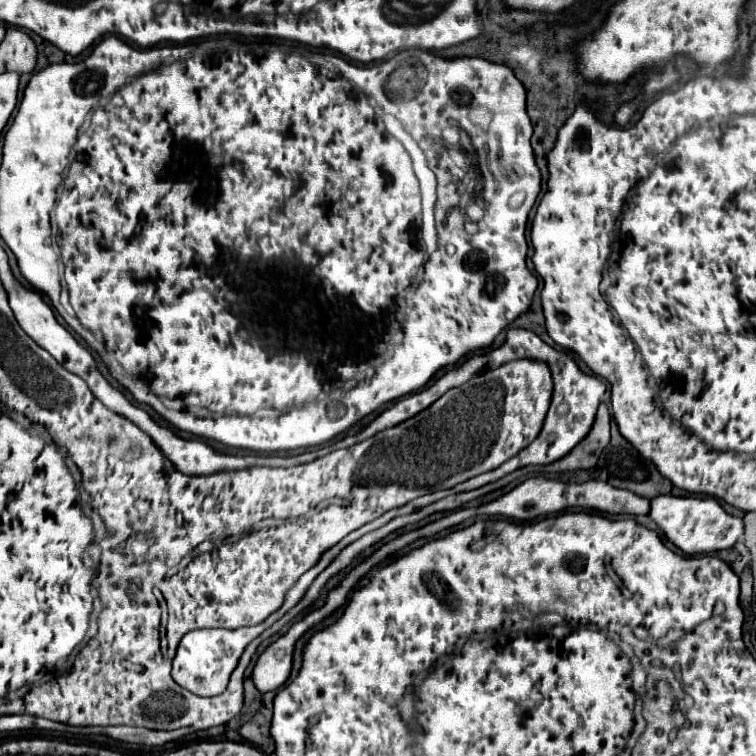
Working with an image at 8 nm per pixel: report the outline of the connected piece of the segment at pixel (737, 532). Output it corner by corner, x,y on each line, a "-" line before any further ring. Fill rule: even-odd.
661,494
651,500
649,516
665,532
665,536
689,556
699,556
723,548
731,548
743,534
743,522
729,516
717,498
693,498
693,496
671,496

